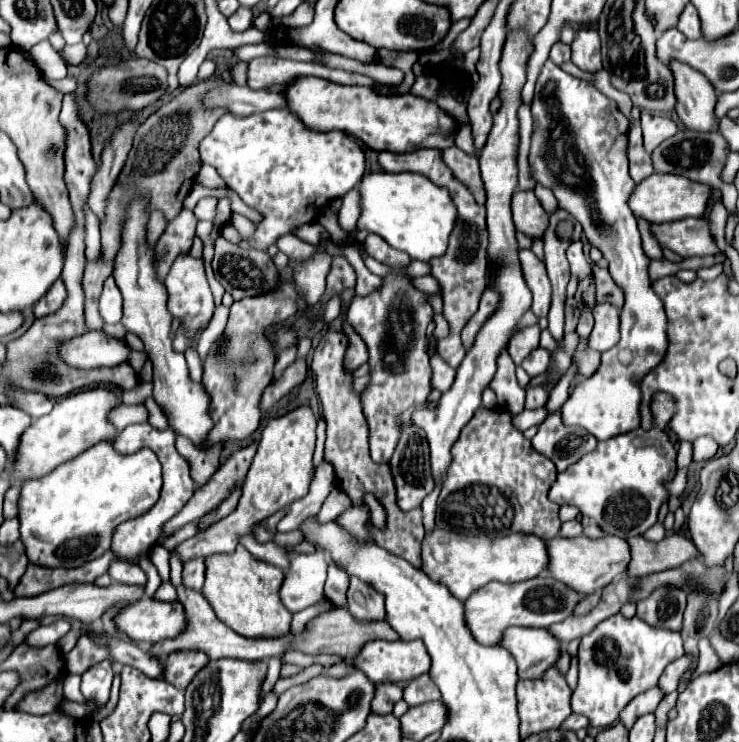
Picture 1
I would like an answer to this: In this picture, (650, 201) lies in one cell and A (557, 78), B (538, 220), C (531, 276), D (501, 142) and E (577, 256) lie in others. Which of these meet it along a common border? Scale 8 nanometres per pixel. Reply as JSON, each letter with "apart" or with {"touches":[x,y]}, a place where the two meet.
{"A":{"touches":[630,206]},"B":"apart","C":"apart","D":"apart","E":"apart"}

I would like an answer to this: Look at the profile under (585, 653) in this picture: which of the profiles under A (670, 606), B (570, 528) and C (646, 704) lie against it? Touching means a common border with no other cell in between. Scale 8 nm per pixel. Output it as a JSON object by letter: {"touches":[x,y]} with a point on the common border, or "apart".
{"A":{"touches":[656,626]},"B":"apart","C":{"touches":[633,698]}}

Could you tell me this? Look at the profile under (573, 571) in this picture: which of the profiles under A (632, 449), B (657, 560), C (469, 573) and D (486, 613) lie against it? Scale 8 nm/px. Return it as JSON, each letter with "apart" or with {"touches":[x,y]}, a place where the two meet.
{"A":{"touches":[616,536]},"B":{"touches":[630,555]},"C":{"touches":[547,557]},"D":{"touches":[564,584]}}

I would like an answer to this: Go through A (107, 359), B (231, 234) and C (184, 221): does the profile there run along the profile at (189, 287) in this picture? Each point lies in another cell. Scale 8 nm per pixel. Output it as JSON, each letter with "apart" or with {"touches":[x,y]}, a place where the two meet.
{"A":"apart","B":"apart","C":{"touches":[172,264]}}

